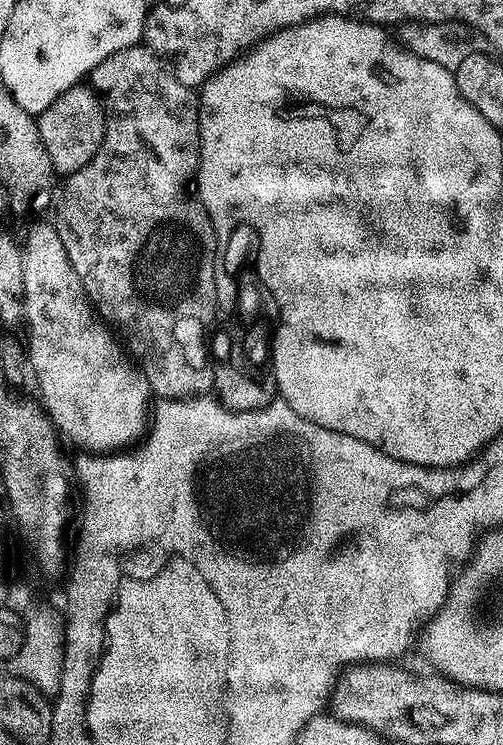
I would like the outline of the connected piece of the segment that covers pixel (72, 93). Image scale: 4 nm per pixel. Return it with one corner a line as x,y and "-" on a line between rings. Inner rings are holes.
88,86
66,90
39,113
36,125
42,146
46,146
52,167
61,177
82,170
82,166
86,166
86,162
98,154
104,137
104,117
104,105
100,97

